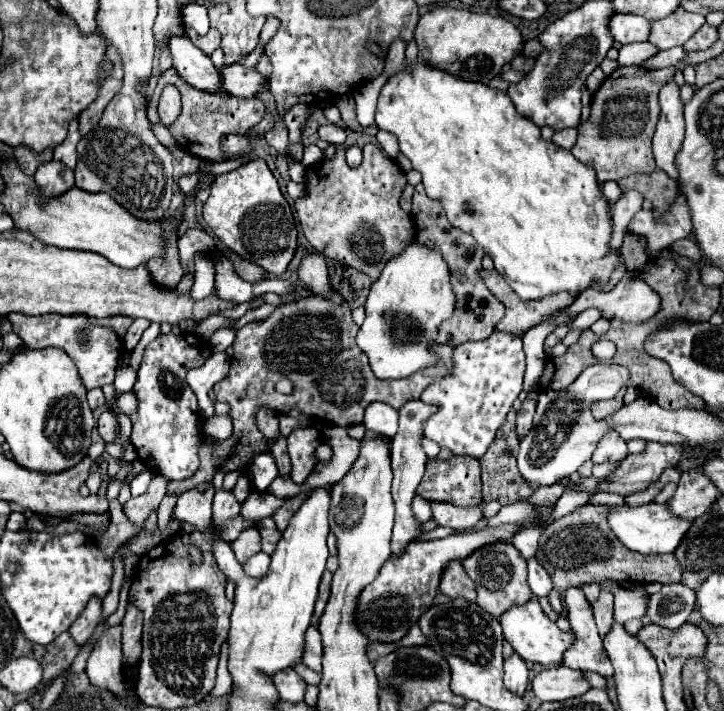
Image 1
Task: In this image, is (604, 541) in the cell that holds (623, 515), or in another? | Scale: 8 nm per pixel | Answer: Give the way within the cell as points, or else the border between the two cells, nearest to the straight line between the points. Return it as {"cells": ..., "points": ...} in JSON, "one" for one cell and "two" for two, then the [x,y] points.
{"cells":"two","points":[[609,507],[606,519],[610,530],[629,551],[645,555],[673,553]]}

